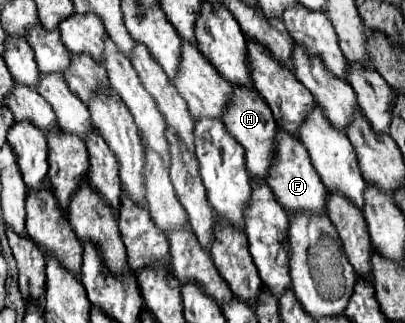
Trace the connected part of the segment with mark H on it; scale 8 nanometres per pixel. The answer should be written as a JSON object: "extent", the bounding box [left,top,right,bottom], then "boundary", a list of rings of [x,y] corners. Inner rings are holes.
{"extent":[224,87,276,179],"boundary":[[[234,87],[234,91],[236,91],[236,99],[232,99],[232,107],[228,107],[228,115],[224,115],[224,125],[230,131],[230,135],[246,149],[248,173],[252,177],[264,179],[268,173],[268,165],[274,159],[276,121],[272,119],[270,107],[256,91],[240,91],[240,87]]]}

